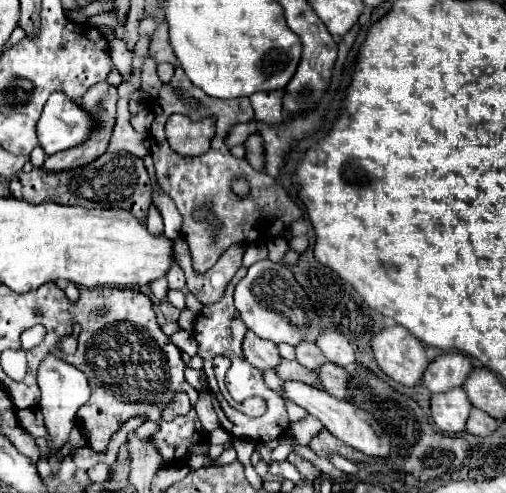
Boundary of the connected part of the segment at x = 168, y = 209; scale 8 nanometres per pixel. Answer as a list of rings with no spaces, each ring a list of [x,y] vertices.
[[[163,190],[153,192],[153,202],[157,204],[163,220],[165,220],[165,236],[175,240],[181,236],[181,214],[177,212],[175,204],[169,200],[169,196]]]

